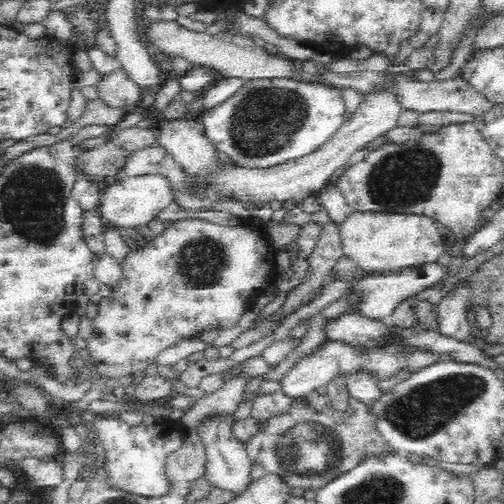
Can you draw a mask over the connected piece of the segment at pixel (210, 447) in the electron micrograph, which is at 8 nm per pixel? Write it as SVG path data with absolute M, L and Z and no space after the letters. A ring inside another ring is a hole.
M233 416L226 418L226 420L210 420L204 422L200 426L200 436L205 447L205 476L206 480L211 482L212 487L221 488L226 492L230 492L234 498L238 498L240 494L250 484L252 484L252 463L248 460L246 455L246 444L241 443L236 437L232 435L232 426L235 424Z

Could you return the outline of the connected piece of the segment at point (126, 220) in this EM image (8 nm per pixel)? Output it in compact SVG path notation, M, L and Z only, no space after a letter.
M146 173L121 181L108 181L98 206L101 218L111 228L137 229L157 218L157 214L174 200L170 179L162 173Z

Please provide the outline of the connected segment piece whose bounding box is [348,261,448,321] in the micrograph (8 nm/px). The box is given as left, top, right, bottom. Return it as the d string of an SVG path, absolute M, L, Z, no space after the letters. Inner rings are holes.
M438 262L421 264L412 268L405 268L396 274L370 274L366 275L366 278L358 284L354 284L348 294L352 296L352 293L359 298L359 308L356 310L358 314L364 314L367 318L373 320L386 320L391 316L392 310L398 306L401 302L406 301L408 298L417 295L424 289L430 288L435 283L438 283L443 278L446 278L448 269L444 266L440 266Z

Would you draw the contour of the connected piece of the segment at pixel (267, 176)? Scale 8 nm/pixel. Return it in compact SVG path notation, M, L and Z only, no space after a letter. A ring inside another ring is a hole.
M390 84L376 87L373 91L360 93L360 104L354 110L350 120L327 140L316 152L288 160L285 163L268 168L242 168L224 161L215 151L214 145L206 138L205 126L200 120L179 119L170 122L160 122L157 127L157 143L173 158L182 169L187 192L212 195L217 198L236 200L240 204L267 205L267 202L279 200L284 205L294 205L308 196L318 193L331 178L331 175L348 162L354 152L365 149L368 142L394 129L398 124L402 107L398 93Z

